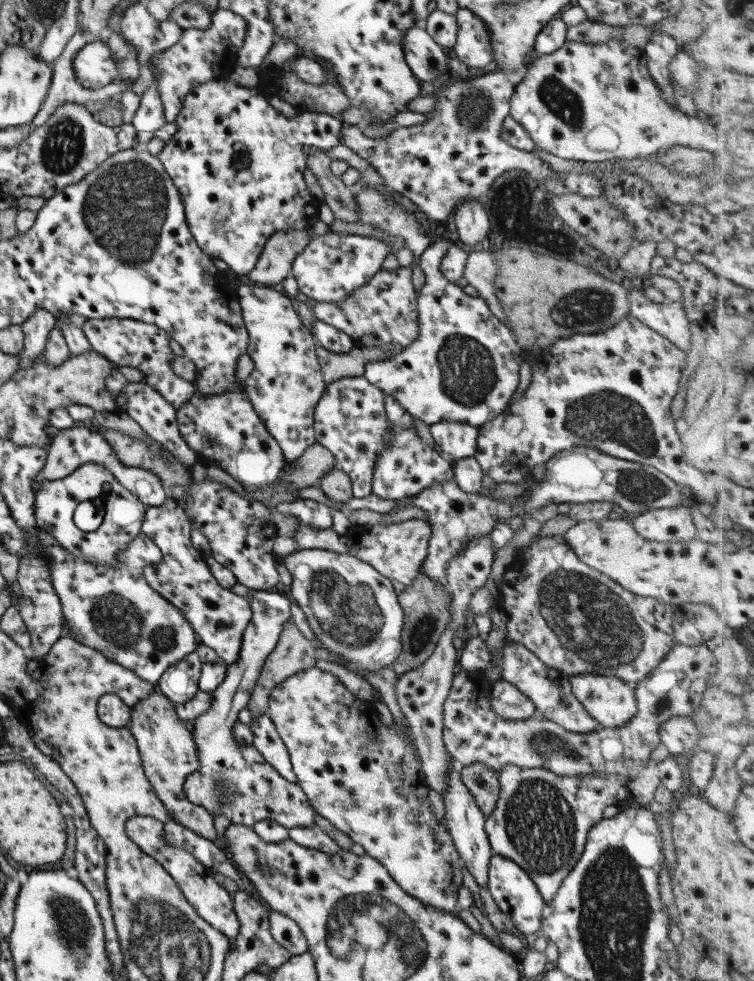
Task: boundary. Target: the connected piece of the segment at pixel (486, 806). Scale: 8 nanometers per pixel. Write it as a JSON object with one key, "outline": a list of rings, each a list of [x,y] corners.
{"outline":[[[473,763],[460,766],[460,775],[480,810],[486,817],[490,816],[496,808],[501,790],[497,773],[484,764]]]}

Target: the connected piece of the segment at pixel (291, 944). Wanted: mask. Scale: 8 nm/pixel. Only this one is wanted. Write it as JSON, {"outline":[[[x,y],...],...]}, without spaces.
{"outline":[[[270,911],[270,932],[277,943],[292,955],[308,953],[308,943],[296,921],[278,911]]]}

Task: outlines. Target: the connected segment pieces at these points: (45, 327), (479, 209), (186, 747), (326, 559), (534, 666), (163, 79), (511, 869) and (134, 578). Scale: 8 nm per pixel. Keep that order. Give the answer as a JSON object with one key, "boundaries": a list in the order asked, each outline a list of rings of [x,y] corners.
{"boundaries":[[[[36,308],[34,314],[26,318],[26,322],[20,325],[24,331],[24,347],[21,352],[24,358],[35,359],[42,354],[56,321],[56,316],[44,308]]],[[[466,200],[453,211],[451,220],[457,226],[458,238],[463,246],[476,246],[478,242],[484,242],[484,236],[490,232],[484,208],[479,200]]],[[[157,688],[148,696],[142,698],[142,702],[136,702],[130,712],[130,724],[125,728],[130,729],[134,735],[134,741],[138,745],[144,775],[148,777],[150,786],[154,787],[154,793],[162,800],[166,809],[170,811],[172,818],[177,818],[178,823],[198,835],[214,841],[217,838],[216,828],[212,813],[200,805],[187,800],[182,790],[182,784],[186,776],[196,772],[200,766],[198,757],[198,745],[194,741],[194,735],[189,725],[185,725],[178,718],[174,710],[173,702]]],[[[302,549],[281,562],[292,576],[290,594],[308,618],[312,632],[320,640],[320,647],[344,658],[341,665],[358,676],[363,677],[364,672],[382,672],[384,668],[394,666],[394,660],[402,654],[401,636],[405,615],[389,578],[353,555],[322,549]]],[[[507,640],[502,646],[502,660],[500,660],[500,678],[514,683],[528,698],[534,701],[537,714],[562,726],[562,728],[575,733],[589,733],[600,726],[594,720],[584,705],[578,701],[576,695],[572,693],[570,679],[559,670],[547,667],[535,654],[518,642]]],[[[218,9],[211,16],[210,27],[206,30],[189,29],[182,30],[181,38],[167,50],[155,53],[148,59],[148,65],[154,64],[157,69],[157,92],[164,107],[164,117],[166,122],[171,123],[176,120],[186,94],[190,94],[194,87],[200,86],[207,81],[215,80],[220,76],[229,76],[232,70],[237,66],[237,54],[245,43],[245,35],[247,32],[246,21],[238,14],[233,14],[230,10]]],[[[493,854],[488,869],[488,889],[500,910],[508,914],[512,924],[518,928],[518,932],[526,935],[528,942],[541,934],[542,910],[545,900],[530,875],[526,874],[521,866],[509,858]]],[[[37,526],[36,536],[50,564],[52,584],[71,633],[67,636],[155,685],[166,669],[197,650],[195,632],[182,612],[150,588],[144,578],[148,566],[162,560],[158,546],[144,533],[138,534],[123,552],[117,554],[118,566],[74,558],[59,546],[54,535]]]]}

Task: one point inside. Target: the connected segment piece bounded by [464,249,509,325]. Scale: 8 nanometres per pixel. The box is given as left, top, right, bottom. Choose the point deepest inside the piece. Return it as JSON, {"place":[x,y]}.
{"place":[481,270]}

